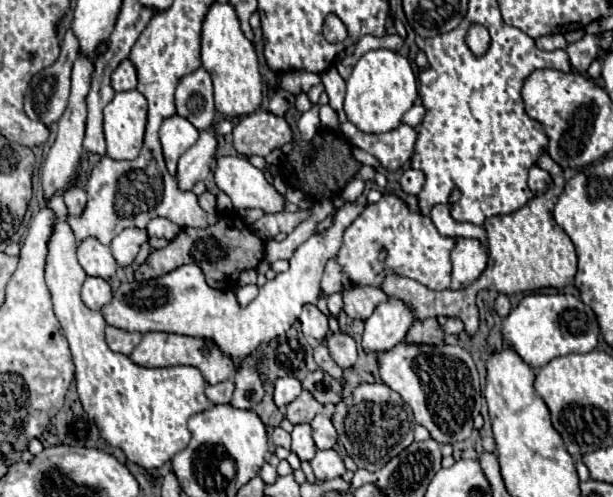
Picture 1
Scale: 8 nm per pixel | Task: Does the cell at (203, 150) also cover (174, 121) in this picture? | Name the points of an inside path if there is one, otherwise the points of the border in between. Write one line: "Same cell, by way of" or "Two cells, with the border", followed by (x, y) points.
Two cells, with the border (175, 177), (177, 171), (177, 162), (179, 161), (179, 158), (191, 146), (195, 145), (195, 142), (197, 142), (197, 140), (199, 139), (200, 131)

